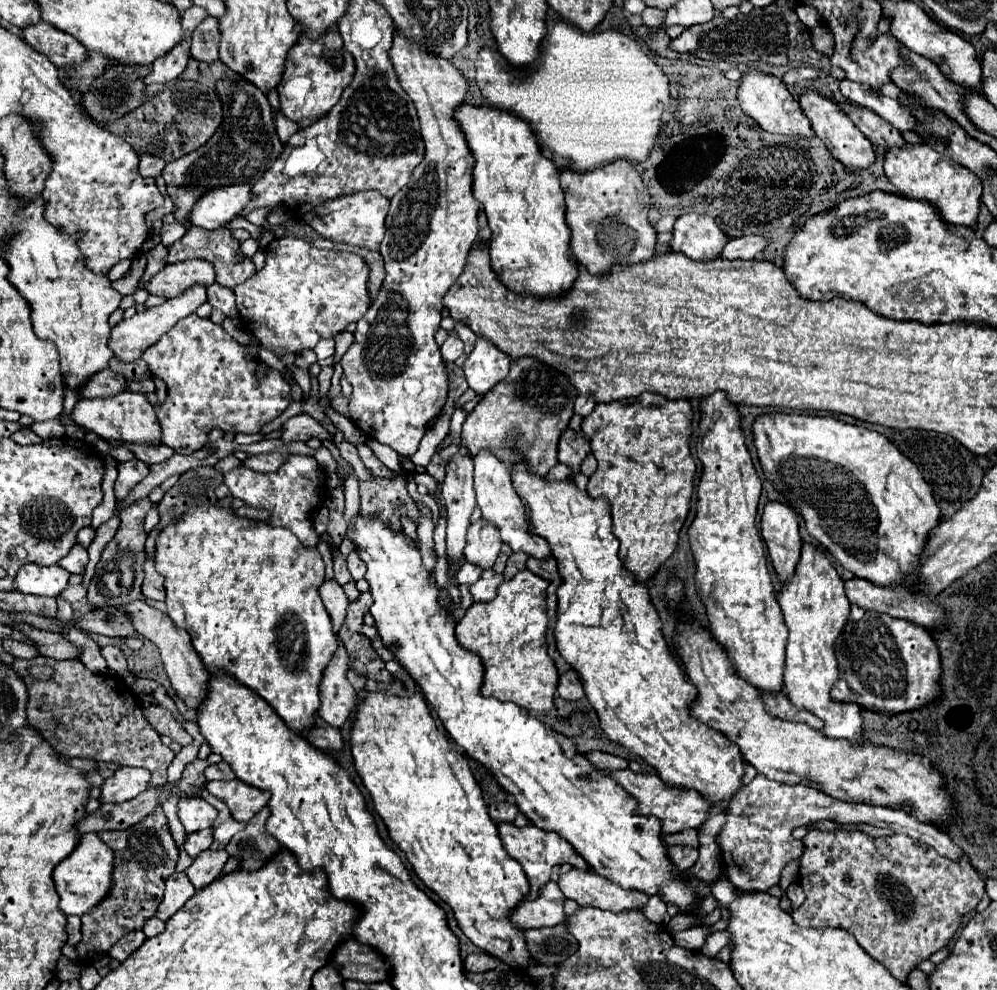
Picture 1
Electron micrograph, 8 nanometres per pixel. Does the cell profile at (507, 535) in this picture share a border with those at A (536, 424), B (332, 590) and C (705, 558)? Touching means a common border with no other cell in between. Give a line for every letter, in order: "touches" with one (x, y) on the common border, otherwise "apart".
A: touches (494, 456)
B: apart
C: apart

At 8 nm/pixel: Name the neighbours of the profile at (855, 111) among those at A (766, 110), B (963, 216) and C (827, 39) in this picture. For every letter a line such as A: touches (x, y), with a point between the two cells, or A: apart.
A: apart
B: touches (894, 146)
C: apart

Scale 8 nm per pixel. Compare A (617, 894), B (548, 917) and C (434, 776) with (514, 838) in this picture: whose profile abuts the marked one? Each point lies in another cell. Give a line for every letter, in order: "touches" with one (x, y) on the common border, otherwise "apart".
A: touches (581, 867)
B: touches (538, 892)
C: touches (514, 860)

